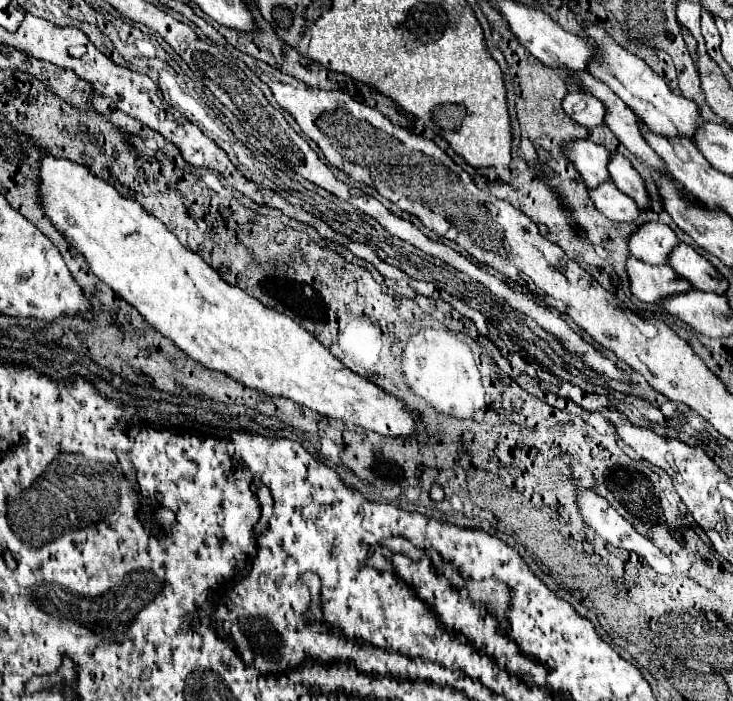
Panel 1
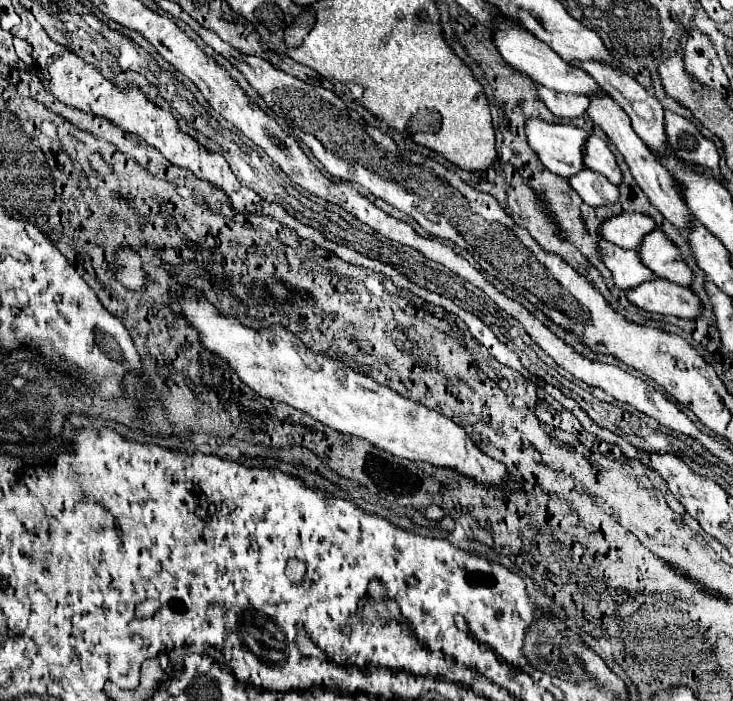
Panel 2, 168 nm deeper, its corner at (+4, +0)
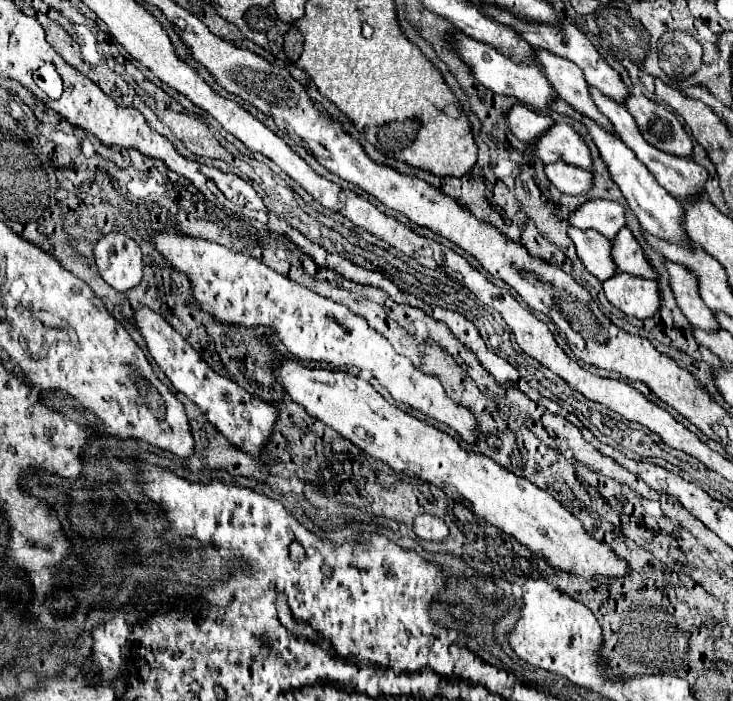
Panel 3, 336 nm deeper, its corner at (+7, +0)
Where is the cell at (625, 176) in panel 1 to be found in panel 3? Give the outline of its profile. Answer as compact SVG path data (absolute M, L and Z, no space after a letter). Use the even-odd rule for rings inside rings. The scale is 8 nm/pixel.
M556 123L542 139L538 139L538 147L534 153L548 165L556 161L564 161L586 171L592 171L592 155L584 141L584 137L572 129L570 125Z

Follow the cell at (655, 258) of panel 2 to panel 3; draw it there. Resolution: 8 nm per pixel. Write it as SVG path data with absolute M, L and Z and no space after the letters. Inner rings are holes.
M624 227L618 233L618 239L612 241L612 255L618 271L638 275L644 279L658 279L658 273L646 259L642 245L636 241L636 237L628 227Z

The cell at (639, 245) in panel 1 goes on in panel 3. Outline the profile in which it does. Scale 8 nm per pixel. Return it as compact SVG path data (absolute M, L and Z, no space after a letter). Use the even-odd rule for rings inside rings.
M594 199L586 201L572 217L572 227L600 231L606 239L614 239L622 227L626 227L626 209L620 203Z

